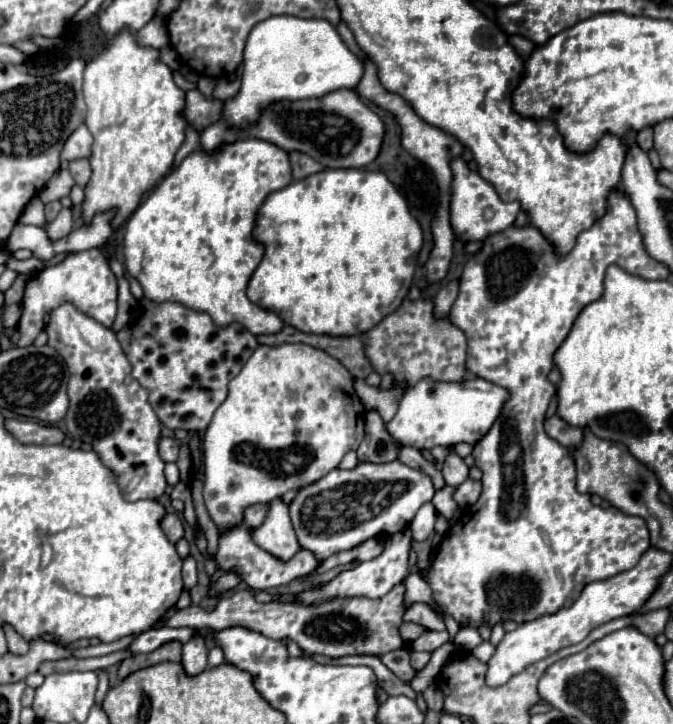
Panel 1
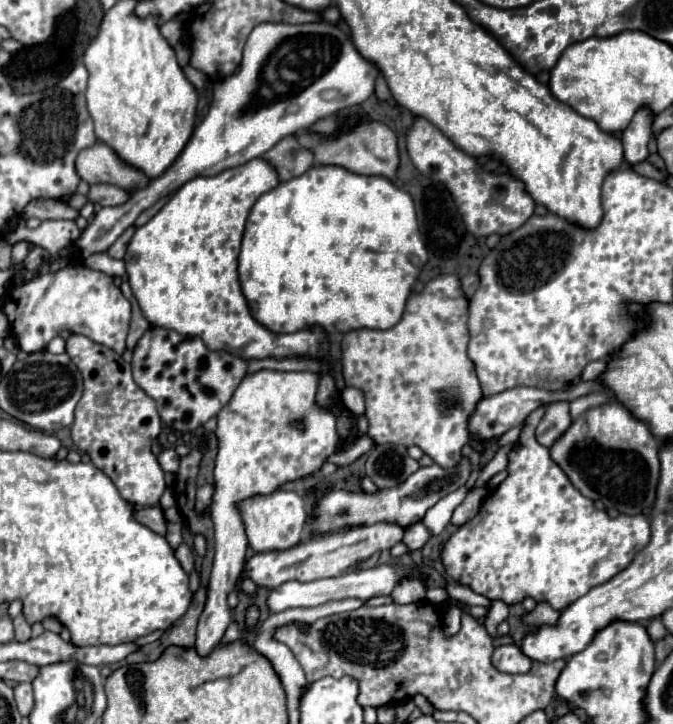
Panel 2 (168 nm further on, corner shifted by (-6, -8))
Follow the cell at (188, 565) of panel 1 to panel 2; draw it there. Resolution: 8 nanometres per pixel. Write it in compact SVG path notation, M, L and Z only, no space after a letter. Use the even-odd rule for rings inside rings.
M185 543L175 551L175 557L177 557L177 561L181 563L181 567L185 569L185 573L193 573L193 571L195 571L193 553L191 553L191 549L189 549Z

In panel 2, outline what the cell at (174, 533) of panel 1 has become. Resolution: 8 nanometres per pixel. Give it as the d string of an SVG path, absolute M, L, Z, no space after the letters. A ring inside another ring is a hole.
M145 507L145 509L137 509L135 513L137 521L141 521L143 525L147 525L151 531L165 535L167 533L167 519L163 515L161 507Z

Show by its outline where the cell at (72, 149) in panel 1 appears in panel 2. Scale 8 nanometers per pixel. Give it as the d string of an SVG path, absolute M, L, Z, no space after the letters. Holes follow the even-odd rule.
M95 143L83 149L77 155L75 167L79 177L89 185L111 183L125 191L137 191L149 183L141 171L125 165L105 143Z

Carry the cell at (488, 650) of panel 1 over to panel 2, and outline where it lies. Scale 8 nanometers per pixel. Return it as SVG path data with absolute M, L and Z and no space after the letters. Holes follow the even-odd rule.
M499 645L493 651L493 667L503 673L527 673L531 659L527 659L517 645Z

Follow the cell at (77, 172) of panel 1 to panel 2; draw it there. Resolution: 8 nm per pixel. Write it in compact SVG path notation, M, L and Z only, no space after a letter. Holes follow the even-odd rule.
M97 183L97 185L91 185L89 191L87 191L87 199L91 203L97 203L97 205L119 205L119 203L125 203L129 199L129 193L115 187L115 185L109 185L109 183Z

